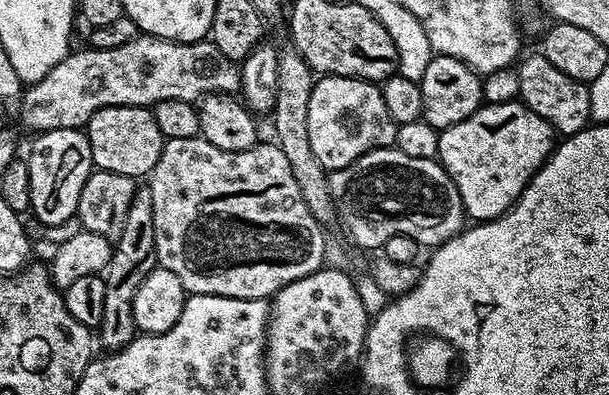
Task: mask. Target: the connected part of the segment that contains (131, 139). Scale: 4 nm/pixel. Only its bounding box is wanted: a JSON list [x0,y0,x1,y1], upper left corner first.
[84,105,164,179]

